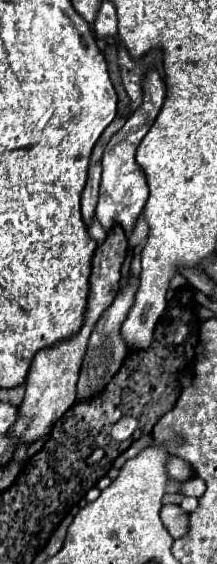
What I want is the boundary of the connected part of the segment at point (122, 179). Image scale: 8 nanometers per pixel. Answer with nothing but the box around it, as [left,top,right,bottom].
[95,71,165,235]

